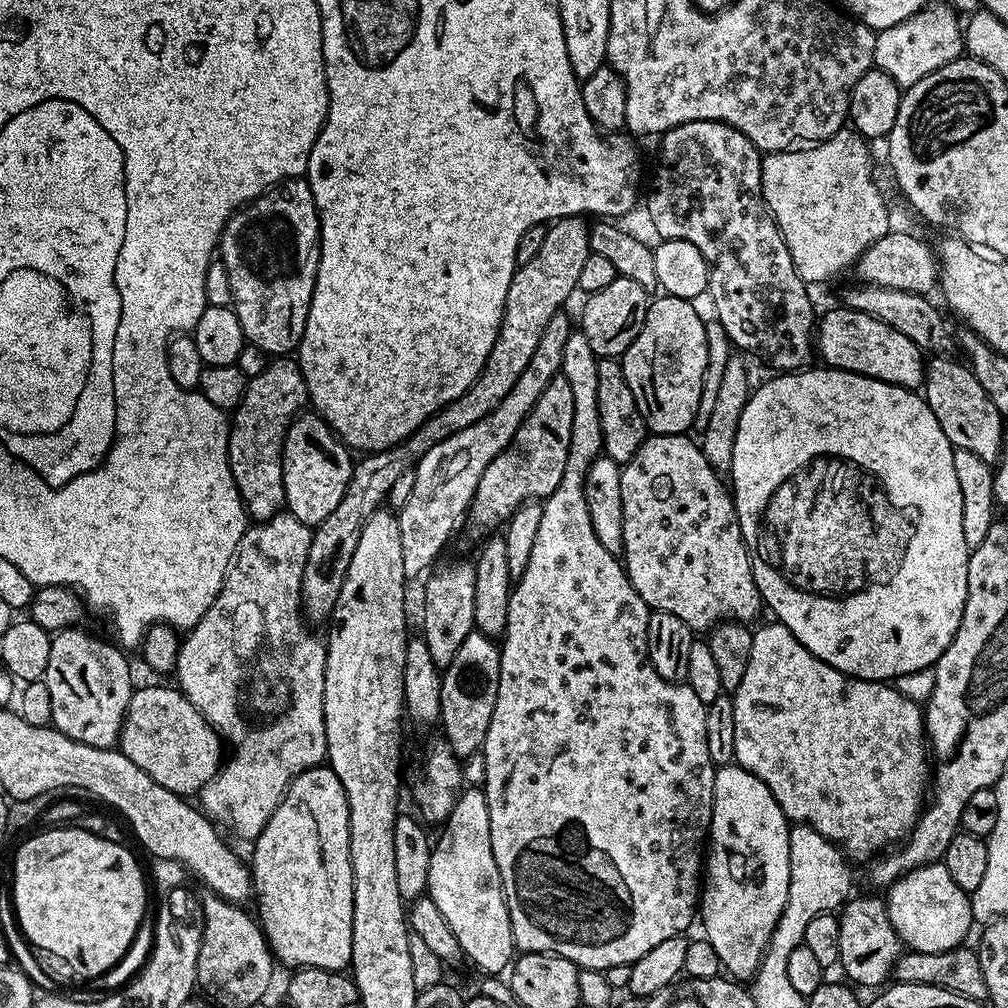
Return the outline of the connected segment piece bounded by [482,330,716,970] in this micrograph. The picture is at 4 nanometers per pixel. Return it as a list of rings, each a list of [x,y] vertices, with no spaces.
[[[573,330],[566,338],[566,350],[562,350],[562,366],[560,370],[566,378],[566,382],[570,382],[571,390],[574,393],[574,430],[570,430],[570,454],[566,458],[566,470],[562,474],[562,482],[558,482],[558,490],[554,490],[554,494],[550,494],[547,500],[543,501],[541,521],[535,535],[534,546],[531,547],[530,560],[526,565],[526,570],[515,581],[514,587],[511,589],[508,626],[503,632],[502,647],[500,648],[498,698],[494,702],[494,714],[490,718],[490,730],[486,730],[486,738],[482,749],[482,757],[484,756],[484,781],[482,781],[482,787],[486,794],[486,802],[490,806],[490,846],[494,850],[494,862],[498,862],[498,874],[502,878],[504,897],[510,914],[513,945],[521,953],[552,952],[556,956],[574,962],[576,967],[581,970],[603,970],[610,966],[632,965],[635,960],[642,958],[642,954],[647,954],[649,950],[654,950],[654,946],[666,942],[666,938],[674,938],[687,933],[686,930],[691,926],[692,919],[694,921],[697,919],[698,901],[702,891],[702,853],[706,848],[708,829],[712,826],[712,795],[714,794],[716,768],[710,758],[710,750],[706,750],[706,714],[708,713],[706,705],[702,702],[702,698],[698,698],[698,694],[694,694],[694,690],[690,690],[687,682],[671,684],[670,681],[663,680],[654,670],[652,663],[648,661],[649,606],[646,602],[642,602],[638,590],[634,590],[628,573],[624,571],[623,563],[617,557],[610,555],[606,550],[606,546],[602,546],[602,542],[598,542],[598,538],[594,534],[594,526],[590,522],[590,512],[586,506],[586,494],[584,493],[584,475],[588,473],[590,465],[603,453],[604,439],[602,438],[602,418],[598,418],[598,358],[594,354],[594,350],[590,350],[590,342],[586,342],[583,332]]]

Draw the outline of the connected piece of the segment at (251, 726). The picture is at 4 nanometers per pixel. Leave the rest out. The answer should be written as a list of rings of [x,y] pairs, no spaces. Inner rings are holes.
[[[281,514],[253,523],[245,528],[244,536],[238,542],[236,557],[228,567],[224,585],[220,589],[218,598],[214,598],[214,606],[202,614],[202,618],[187,633],[188,636],[179,641],[174,669],[175,683],[186,699],[210,722],[212,727],[220,733],[225,741],[232,743],[232,757],[223,761],[220,773],[198,793],[198,804],[209,820],[222,826],[226,820],[232,823],[232,832],[248,842],[255,841],[262,834],[266,822],[274,814],[274,810],[284,799],[284,794],[292,784],[295,776],[301,776],[306,770],[321,767],[328,755],[326,746],[326,722],[324,721],[324,679],[326,678],[326,654],[328,645],[311,632],[301,611],[300,591],[302,590],[303,570],[306,568],[307,552],[310,550],[313,529],[309,525],[298,522],[290,514]]]

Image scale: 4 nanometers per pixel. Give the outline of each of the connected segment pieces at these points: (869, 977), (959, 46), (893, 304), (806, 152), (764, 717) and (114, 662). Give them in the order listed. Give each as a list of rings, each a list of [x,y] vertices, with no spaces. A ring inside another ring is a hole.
[[[853,895],[839,909],[842,939],[838,954],[839,967],[849,976],[847,979],[859,987],[879,989],[889,983],[892,967],[900,957],[902,945],[894,926],[890,922],[887,903],[876,896]],[[888,980],[888,981],[887,981]]]
[[[948,2],[931,4],[921,8],[910,18],[898,22],[898,26],[881,28],[876,32],[872,63],[890,74],[890,78],[894,78],[894,82],[902,90],[922,82],[926,74],[934,74],[934,70],[961,59],[965,51],[962,20],[955,8]]]
[[[860,282],[857,285],[857,288],[845,290],[843,307],[865,312],[878,318],[878,322],[886,322],[886,326],[894,326],[898,334],[906,334],[906,338],[910,338],[910,342],[918,345],[920,351],[925,354],[948,356],[957,351],[958,345],[953,329],[951,327],[948,329],[948,324],[944,321],[945,313],[943,311],[940,313],[931,304],[928,296],[919,296],[906,290],[890,290],[877,284]]]
[[[845,126],[840,128],[829,140],[821,140],[813,143],[811,146],[800,146],[795,150],[786,152],[770,152],[761,159],[760,169],[762,170],[762,190],[764,191],[764,202],[768,205],[768,211],[776,220],[776,225],[780,227],[782,238],[786,242],[786,246],[790,250],[790,258],[794,262],[794,270],[798,270],[798,274],[804,279],[805,284],[815,286],[823,280],[828,280],[831,276],[836,276],[839,272],[844,272],[853,267],[856,261],[860,259],[861,254],[874,242],[878,242],[878,238],[885,236],[890,230],[888,224],[888,208],[884,205],[884,196],[880,193],[878,185],[872,181],[872,156],[868,153],[870,148],[869,141],[865,140],[859,132],[851,127]]]
[[[779,622],[771,623],[765,628],[757,627],[753,631],[750,663],[746,666],[746,674],[742,674],[742,686],[738,686],[738,690],[732,696],[735,763],[750,770],[750,774],[762,778],[762,782],[770,786],[770,794],[774,794],[774,802],[778,802],[782,814],[792,824],[808,824],[815,832],[822,834],[822,838],[836,845],[849,861],[871,861],[885,850],[891,849],[892,840],[897,840],[896,842],[907,840],[926,807],[926,797],[930,792],[930,745],[926,739],[921,705],[915,700],[906,698],[906,694],[902,694],[891,683],[859,680],[857,676],[848,676],[845,672],[839,672],[834,666],[810,654],[810,650],[806,650],[806,646],[802,646],[802,642],[798,642],[798,638],[790,634],[786,625]]]
[[[64,628],[52,636],[50,662],[46,662],[43,679],[46,690],[50,690],[51,727],[86,746],[116,748],[134,691],[132,668],[115,643],[107,644],[82,629]]]

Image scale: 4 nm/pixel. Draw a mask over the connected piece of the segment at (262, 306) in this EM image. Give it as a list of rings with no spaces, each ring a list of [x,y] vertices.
[[[297,178],[294,180],[284,180],[281,184],[275,184],[267,192],[261,194],[256,200],[251,200],[249,204],[242,208],[237,208],[232,217],[224,223],[224,229],[220,232],[220,243],[218,245],[218,259],[226,266],[226,274],[230,277],[230,294],[232,295],[232,311],[235,312],[238,322],[242,326],[242,334],[245,341],[258,350],[262,350],[269,357],[284,358],[295,353],[300,347],[300,339],[306,330],[306,318],[310,310],[310,302],[314,294],[316,285],[316,275],[320,265],[320,212],[316,209],[314,194],[310,190],[307,179]]]

